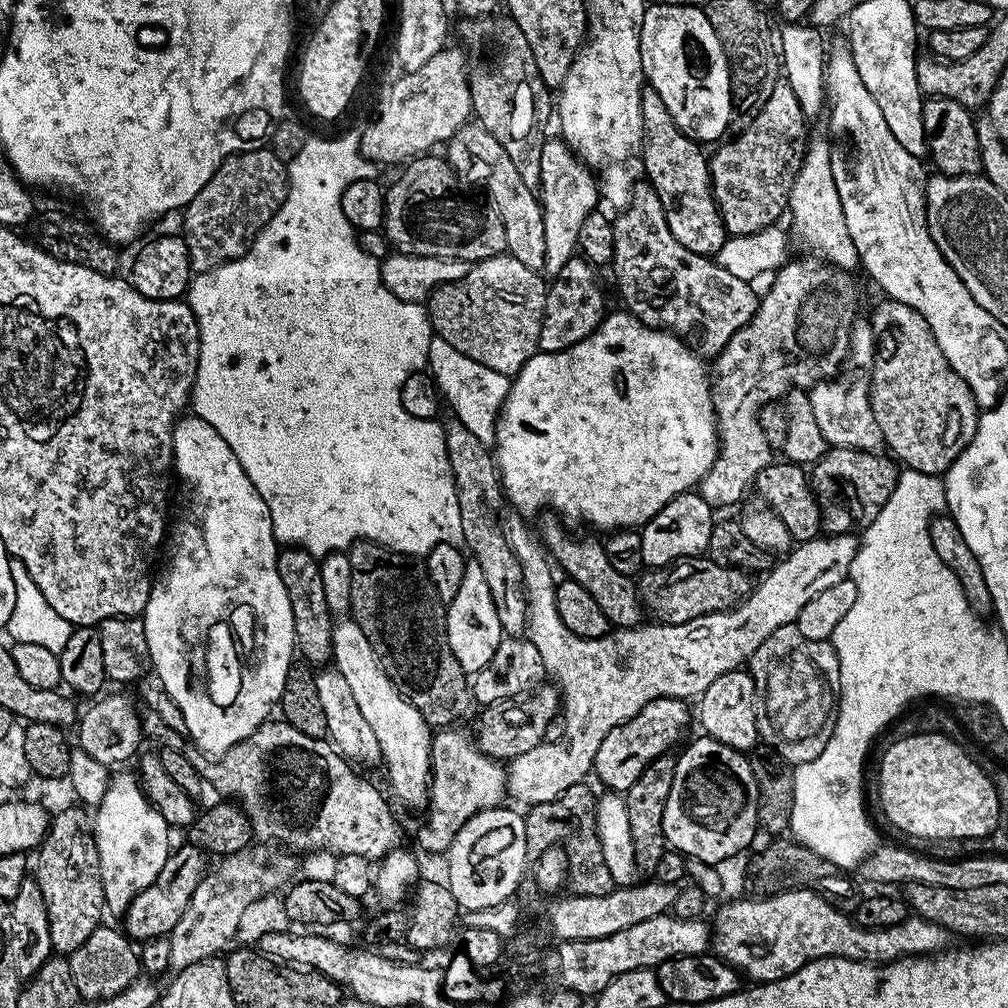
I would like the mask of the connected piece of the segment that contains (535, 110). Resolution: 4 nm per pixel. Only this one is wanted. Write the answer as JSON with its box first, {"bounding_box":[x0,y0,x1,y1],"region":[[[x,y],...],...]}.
{"bounding_box":[458,14,554,190],"region":[[[494,14],[463,17],[461,21],[458,34],[466,45],[492,44],[499,48],[491,54],[490,60],[473,65],[471,63],[469,67],[468,85],[471,90],[473,115],[505,148],[507,154],[510,154],[510,159],[526,186],[533,190],[539,189],[542,148],[548,136],[546,126],[551,112],[552,115],[554,112],[551,89],[542,81],[530,44],[511,17]]]}

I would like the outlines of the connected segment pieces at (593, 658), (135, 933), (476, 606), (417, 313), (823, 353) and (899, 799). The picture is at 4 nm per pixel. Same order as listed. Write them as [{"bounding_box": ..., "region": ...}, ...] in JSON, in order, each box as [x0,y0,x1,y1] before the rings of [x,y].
[{"bounding_box":[503,510,858,806],"region":[[[512,510],[507,513],[503,521],[504,533],[508,539],[510,550],[518,558],[522,566],[522,578],[526,590],[526,602],[528,603],[527,639],[534,642],[538,654],[542,657],[542,666],[545,673],[561,689],[566,690],[562,696],[562,715],[566,722],[566,734],[553,744],[541,743],[534,746],[534,750],[526,750],[526,754],[518,754],[506,768],[506,792],[509,797],[521,800],[525,806],[541,804],[556,800],[570,786],[585,783],[593,771],[598,746],[602,746],[602,738],[610,734],[619,724],[624,724],[642,710],[650,702],[654,702],[660,696],[674,696],[677,698],[699,697],[701,692],[718,678],[727,672],[737,671],[741,666],[747,665],[752,659],[754,650],[787,624],[795,624],[798,618],[798,610],[810,602],[822,590],[830,590],[837,582],[849,579],[854,554],[858,547],[855,535],[834,536],[821,534],[814,540],[806,540],[797,543],[792,551],[783,557],[781,562],[773,563],[768,569],[764,580],[753,587],[743,602],[728,612],[715,612],[702,618],[694,618],[690,622],[681,624],[662,624],[659,622],[644,622],[634,628],[616,628],[610,630],[602,638],[582,638],[570,630],[558,618],[558,602],[556,601],[557,581],[552,580],[553,565],[546,555],[546,549],[537,537],[528,530],[519,512]]]},{"bounding_box":[122,842,210,942],"region":[[[187,842],[181,844],[181,848],[177,852],[175,849],[169,855],[166,866],[162,866],[158,878],[154,882],[150,882],[150,886],[146,886],[146,890],[142,890],[136,895],[122,917],[123,931],[133,941],[147,942],[160,937],[169,937],[174,926],[178,922],[182,922],[198,886],[205,883],[204,871],[207,870],[208,863],[210,863],[209,857],[203,848]]]},{"bounding_box":[447,562,502,674],"region":[[[475,562],[465,563],[462,574],[462,586],[458,586],[458,594],[447,605],[448,641],[450,650],[454,650],[454,658],[462,666],[465,674],[480,672],[494,658],[494,650],[500,644],[502,633],[498,614],[494,610],[494,602],[490,598],[490,590],[486,587],[486,578],[482,578],[482,570]]]},{"bounding_box":[186,135,463,558],"region":[[[313,135],[293,160],[287,161],[286,167],[286,198],[282,206],[278,206],[274,218],[270,218],[270,222],[266,222],[263,230],[256,235],[246,255],[209,272],[193,275],[188,286],[186,302],[192,307],[200,331],[200,357],[192,387],[191,411],[196,411],[204,424],[214,426],[214,430],[226,438],[226,446],[234,450],[234,458],[242,462],[246,478],[254,482],[254,490],[262,494],[262,502],[266,502],[266,510],[270,510],[277,545],[301,548],[317,558],[329,556],[332,552],[344,552],[358,540],[372,540],[384,548],[417,558],[427,557],[429,550],[439,544],[463,545],[462,514],[458,514],[458,494],[450,462],[446,458],[444,424],[439,419],[423,420],[406,414],[400,397],[402,382],[428,363],[428,351],[434,335],[428,323],[428,313],[423,303],[402,301],[386,288],[380,273],[381,261],[360,245],[361,237],[357,229],[352,227],[342,212],[342,194],[346,194],[346,186],[350,186],[350,182],[375,177],[377,165],[365,157],[359,135],[340,136],[337,140],[323,140]]]},{"bounding_box":[698,258,860,509],"region":[[[812,258],[813,260],[795,260],[789,259],[779,271],[775,273],[776,281],[768,288],[768,293],[761,295],[756,307],[756,313],[752,316],[749,324],[739,329],[732,336],[727,346],[720,352],[719,356],[714,360],[714,375],[712,381],[712,405],[716,411],[716,430],[718,433],[718,455],[712,463],[712,469],[706,473],[704,479],[698,485],[700,497],[713,509],[728,508],[731,504],[736,504],[744,496],[744,491],[753,487],[756,476],[767,464],[773,463],[774,449],[766,442],[766,436],[762,434],[762,426],[760,425],[760,412],[768,404],[775,404],[783,401],[788,393],[800,389],[811,390],[816,384],[822,383],[823,380],[831,380],[832,377],[840,375],[845,367],[846,361],[850,356],[852,346],[852,324],[856,321],[860,308],[860,288],[856,285],[856,280],[852,277],[851,271],[835,268],[833,264],[829,264],[827,260]]]},{"bounding_box":[880,730,1000,840],"region":[[[929,730],[927,732],[915,732],[913,736],[902,736],[893,739],[893,744],[880,756],[880,808],[884,811],[884,816],[889,821],[891,827],[902,830],[908,836],[918,838],[958,838],[959,840],[977,840],[983,836],[988,836],[1000,824],[1000,799],[996,793],[996,788],[992,785],[991,775],[987,771],[983,772],[978,765],[972,761],[972,756],[960,744],[955,744],[948,736],[943,736],[940,732]]]}]

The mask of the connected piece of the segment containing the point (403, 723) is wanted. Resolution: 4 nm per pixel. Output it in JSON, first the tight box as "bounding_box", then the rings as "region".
{"bounding_box":[331,618,433,809],"region":[[[351,618],[335,625],[332,630],[331,663],[346,678],[350,690],[354,694],[354,702],[358,702],[358,710],[366,722],[370,722],[370,730],[374,730],[380,747],[380,759],[383,766],[388,767],[388,780],[392,783],[392,792],[408,808],[423,809],[428,802],[428,785],[432,782],[432,737],[433,729],[414,710],[414,706],[386,678],[386,670],[382,670],[380,659],[374,654],[370,642],[366,642],[366,634]]]}

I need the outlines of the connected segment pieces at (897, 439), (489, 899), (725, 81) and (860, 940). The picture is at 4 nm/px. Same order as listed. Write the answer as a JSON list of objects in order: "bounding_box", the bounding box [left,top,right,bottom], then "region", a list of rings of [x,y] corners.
[{"bounding_box":[870,299,980,477],"region":[[[881,299],[874,315],[877,338],[870,402],[887,451],[924,476],[943,477],[976,433],[980,412],[970,386],[946,362],[926,318],[910,306]]]},{"bounding_box":[446,807,530,912],"region":[[[508,807],[487,808],[474,814],[474,818],[458,830],[454,842],[448,847],[446,886],[460,903],[461,909],[468,912],[486,910],[511,901],[524,876],[524,867],[527,864],[529,867],[530,837],[526,834],[524,816]]]},{"bounding_box":[640,4,732,142],"region":[[[652,4],[644,9],[640,53],[645,81],[666,102],[676,125],[697,142],[719,141],[732,122],[732,79],[728,59],[703,7]]]},{"bounding_box":[710,888,950,982],"region":[[[790,888],[774,896],[732,900],[711,921],[710,948],[752,982],[781,980],[812,960],[837,956],[863,964],[893,964],[905,956],[939,954],[949,947],[950,934],[942,926],[909,914],[898,926],[863,928],[847,912],[840,912],[819,892]]]}]

